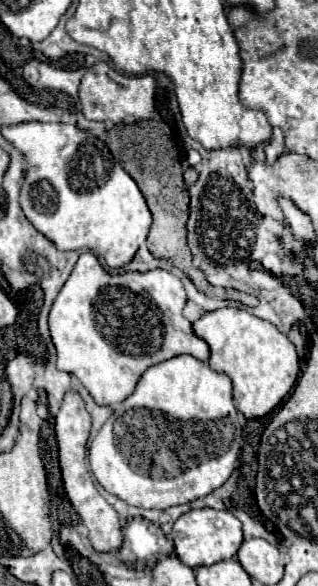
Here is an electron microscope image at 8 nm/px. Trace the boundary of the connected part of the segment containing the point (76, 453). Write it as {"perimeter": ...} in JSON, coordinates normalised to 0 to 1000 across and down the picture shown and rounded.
{"perimeter":[[[214,669],[195,683],[195,693],[173,710],[173,741],[182,756],[186,792],[201,823],[201,836],[258,884],[258,891],[277,901],[277,918],[308,942],[352,942],[371,939],[384,928],[384,908],[377,908],[377,884],[371,874],[321,850],[321,843],[302,836],[277,795],[270,795],[270,751],[283,741],[283,706],[270,703],[264,683],[245,669]]]}

